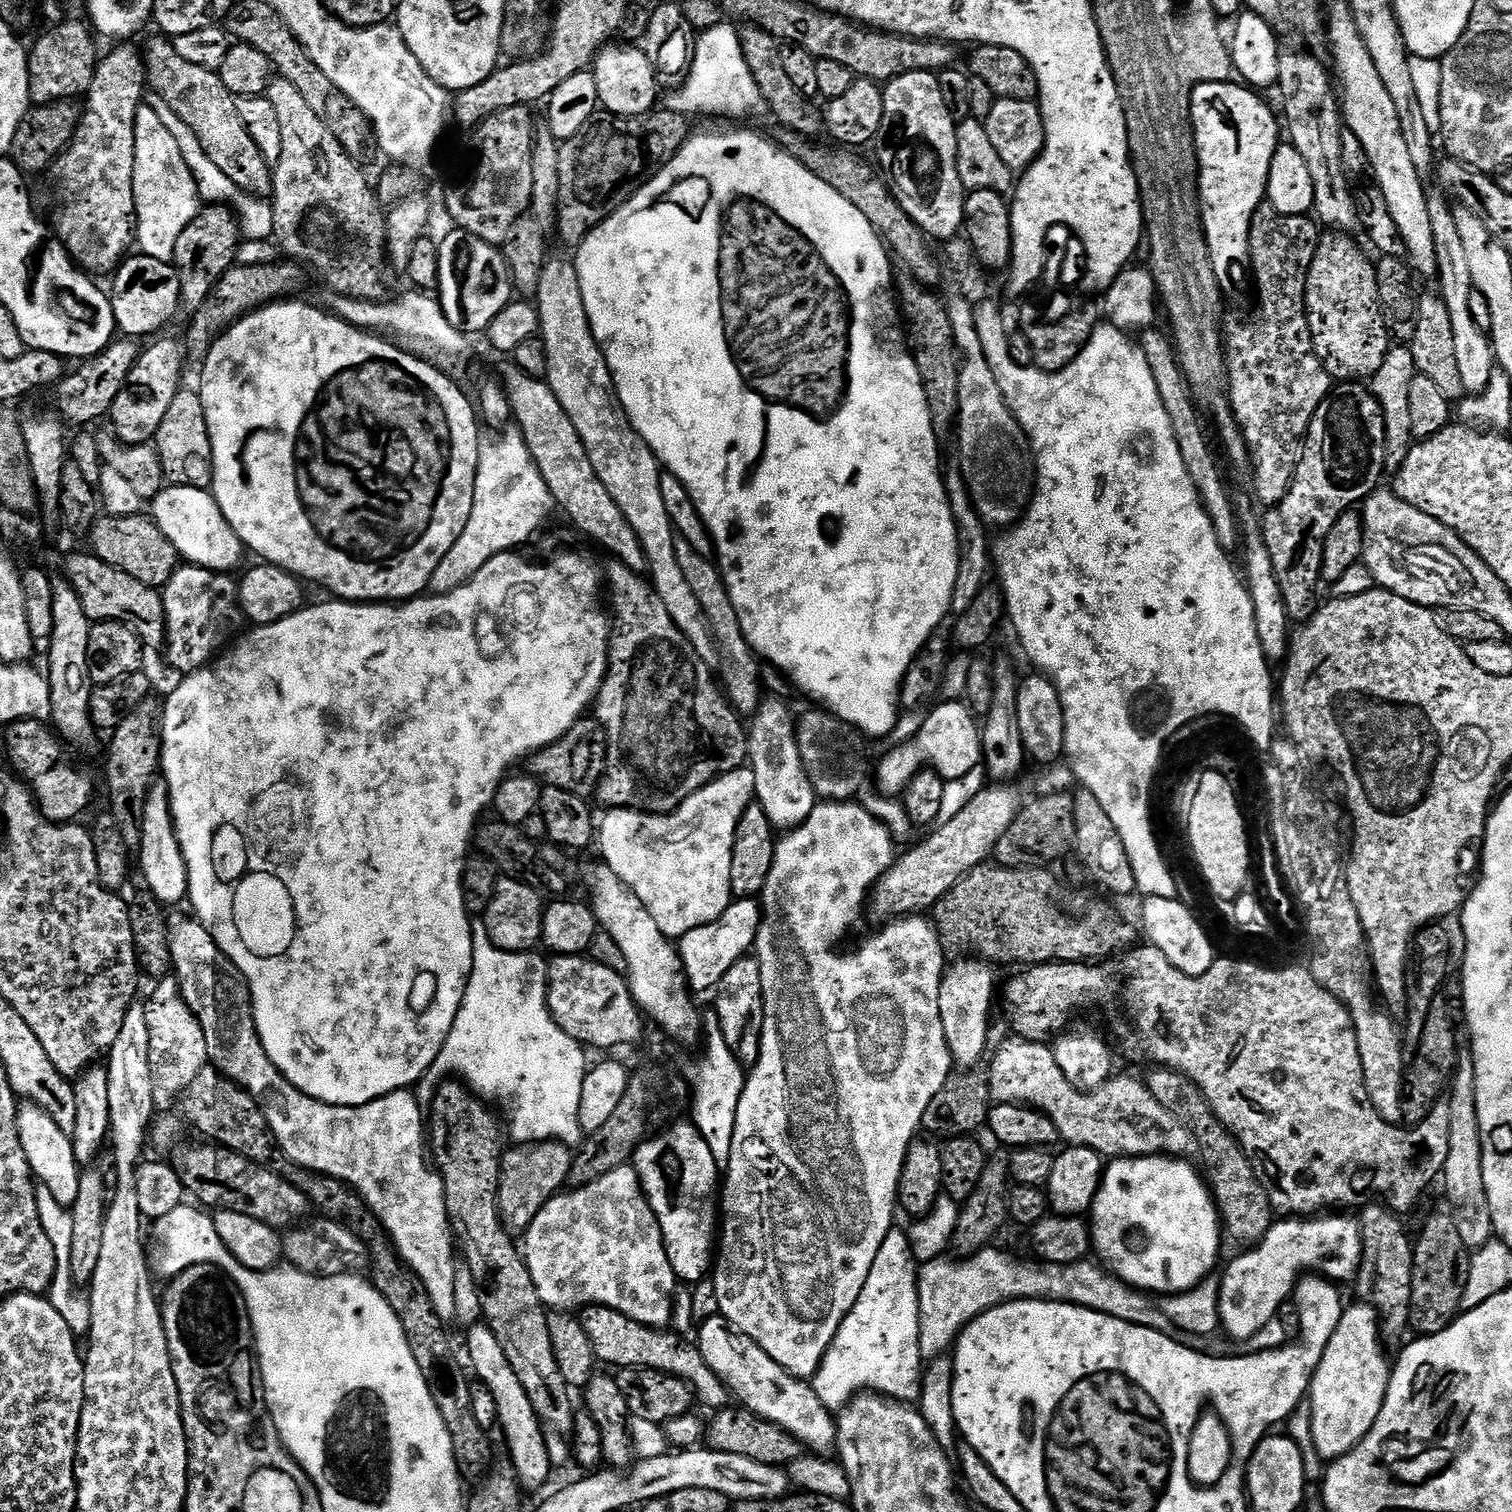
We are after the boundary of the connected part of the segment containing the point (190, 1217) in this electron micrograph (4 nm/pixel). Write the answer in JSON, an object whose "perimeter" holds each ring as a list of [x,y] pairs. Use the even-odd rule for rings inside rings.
{"perimeter":[[[188,1202],[180,1203],[176,1209],[165,1217],[157,1219],[156,1226],[156,1252],[151,1253],[150,1267],[157,1277],[171,1278],[182,1274],[195,1264],[214,1264],[224,1269],[225,1272],[235,1273],[238,1261],[231,1250],[224,1244],[216,1229],[216,1221],[211,1215],[207,1216],[199,1207],[191,1208]]]}

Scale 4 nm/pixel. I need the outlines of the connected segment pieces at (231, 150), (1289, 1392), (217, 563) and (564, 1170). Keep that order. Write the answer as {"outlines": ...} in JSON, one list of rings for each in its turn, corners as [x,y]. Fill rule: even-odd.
{"outlines":[[[[162,36],[149,44],[146,54],[151,65],[154,64],[153,71],[158,72],[157,93],[184,119],[184,125],[196,135],[203,153],[228,176],[231,184],[241,191],[270,190],[273,173],[269,161],[248,132],[239,101],[222,82],[220,74],[199,61],[188,62],[175,50],[173,41]]],[[[1308,1274],[1297,1284],[1294,1303],[1304,1315],[1304,1325],[1298,1328],[1298,1338],[1283,1348],[1267,1348],[1264,1352],[1249,1351],[1241,1355],[1238,1375],[1240,1392],[1225,1386],[1218,1399],[1221,1413],[1227,1412],[1229,1423],[1237,1439],[1246,1447],[1257,1447],[1261,1438],[1267,1437],[1275,1424],[1280,1424],[1300,1403],[1305,1403],[1312,1383],[1316,1378],[1328,1349],[1328,1343],[1338,1330],[1340,1319],[1344,1317],[1346,1301],[1340,1297],[1337,1285],[1320,1274]]],[[[188,484],[181,488],[165,486],[151,497],[150,515],[162,530],[162,534],[166,534],[170,542],[174,542],[177,553],[188,558],[189,565],[207,568],[214,574],[228,574],[224,572],[238,567],[244,560],[245,541],[241,533],[234,527],[226,512],[224,517],[219,502],[204,488],[191,488]]],[[[541,1140],[530,1144],[520,1144],[507,1149],[502,1164],[500,1178],[500,1219],[509,1229],[527,1230],[534,1218],[549,1200],[569,1183],[574,1163],[574,1152],[569,1145],[554,1140]],[[564,1184],[564,1185],[563,1185]]]]}

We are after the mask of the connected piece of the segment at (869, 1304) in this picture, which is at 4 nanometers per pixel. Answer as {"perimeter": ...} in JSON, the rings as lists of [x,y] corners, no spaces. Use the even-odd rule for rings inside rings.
{"perimeter":[[[893,1230],[888,1233],[887,1238],[882,1242],[882,1246],[878,1250],[878,1258],[874,1258],[874,1266],[866,1278],[866,1286],[862,1290],[858,1302],[853,1306],[852,1313],[840,1328],[840,1333],[837,1334],[836,1341],[832,1343],[829,1352],[824,1356],[823,1365],[814,1377],[814,1387],[818,1398],[822,1398],[822,1402],[830,1410],[843,1409],[852,1403],[857,1394],[863,1393],[865,1390],[871,1390],[876,1394],[887,1394],[889,1397],[901,1402],[916,1402],[912,1400],[919,1401],[922,1396],[922,1368],[920,1372],[920,1364],[922,1365],[922,1357],[920,1355],[920,1282],[918,1279],[918,1263],[913,1253],[911,1242],[908,1239],[907,1231],[901,1230],[899,1232],[899,1230]]]}

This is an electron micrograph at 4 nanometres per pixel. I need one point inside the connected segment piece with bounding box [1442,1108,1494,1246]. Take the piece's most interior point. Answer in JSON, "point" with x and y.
{"point":[1464,1173]}

